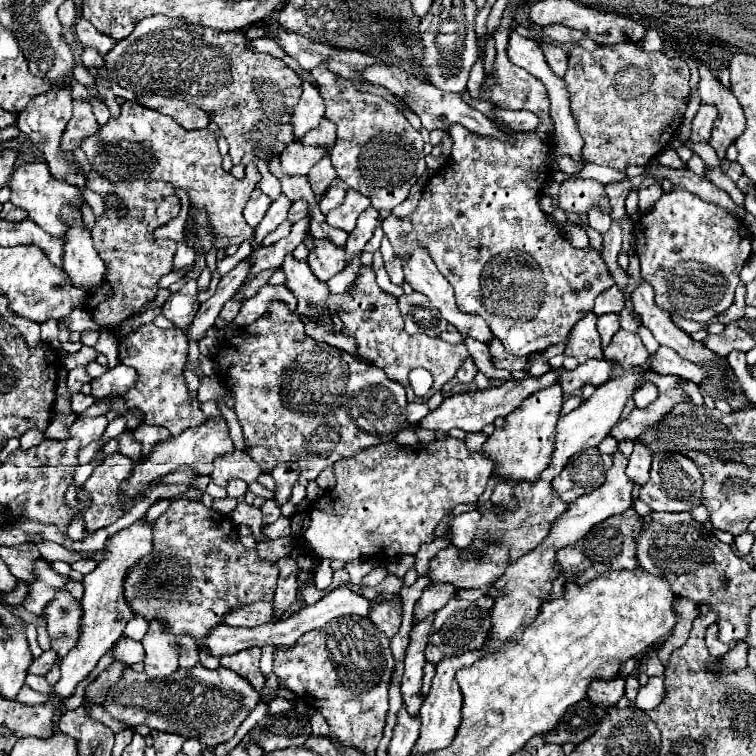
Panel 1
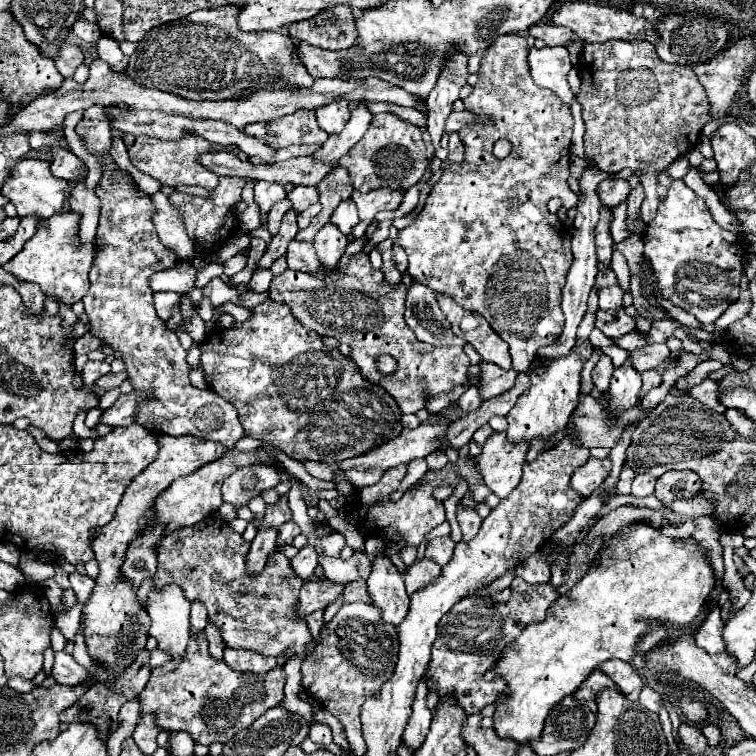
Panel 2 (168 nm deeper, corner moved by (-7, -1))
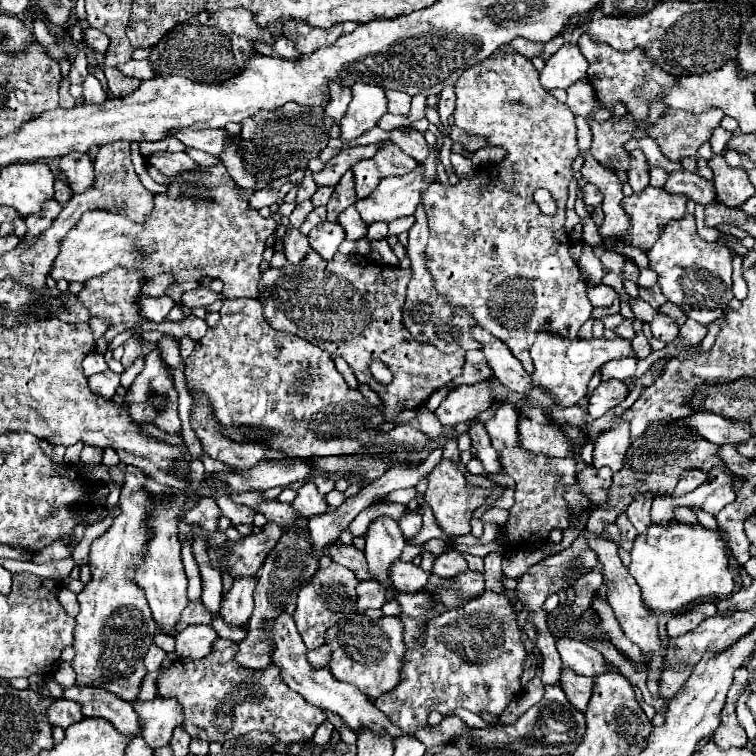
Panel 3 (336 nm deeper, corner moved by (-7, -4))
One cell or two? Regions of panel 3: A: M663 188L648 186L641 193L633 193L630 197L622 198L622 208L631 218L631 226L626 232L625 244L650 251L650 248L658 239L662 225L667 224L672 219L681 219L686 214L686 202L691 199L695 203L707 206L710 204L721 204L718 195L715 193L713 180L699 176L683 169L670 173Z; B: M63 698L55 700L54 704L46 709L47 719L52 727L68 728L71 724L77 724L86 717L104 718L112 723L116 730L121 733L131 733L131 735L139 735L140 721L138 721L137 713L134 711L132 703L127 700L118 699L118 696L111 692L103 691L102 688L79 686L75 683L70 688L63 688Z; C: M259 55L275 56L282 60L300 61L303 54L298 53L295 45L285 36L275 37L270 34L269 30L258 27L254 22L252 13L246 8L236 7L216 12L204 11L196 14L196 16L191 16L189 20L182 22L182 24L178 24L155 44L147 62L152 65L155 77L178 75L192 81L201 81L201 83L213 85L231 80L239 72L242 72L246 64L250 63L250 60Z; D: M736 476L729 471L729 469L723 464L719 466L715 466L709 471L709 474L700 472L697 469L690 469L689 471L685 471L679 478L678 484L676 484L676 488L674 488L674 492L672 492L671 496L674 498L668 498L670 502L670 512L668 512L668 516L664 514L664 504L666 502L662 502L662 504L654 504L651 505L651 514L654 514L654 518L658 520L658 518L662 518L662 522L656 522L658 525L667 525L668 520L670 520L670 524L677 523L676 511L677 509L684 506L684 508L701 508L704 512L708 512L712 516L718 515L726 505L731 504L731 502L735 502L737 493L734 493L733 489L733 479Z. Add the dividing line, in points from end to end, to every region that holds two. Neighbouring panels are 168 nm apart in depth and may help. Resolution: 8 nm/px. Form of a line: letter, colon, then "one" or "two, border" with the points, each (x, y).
A: two, border (663, 189), (669, 192), (684, 194), (690, 198)
B: two, border (64, 699), (76, 702), (81, 708), (82, 713), (87, 716)
C: two, border (275, 37), (271, 44), (256, 41), (253, 44), (253, 47), (260, 54)
D: two, border (707, 475), (699, 486), (674, 498)

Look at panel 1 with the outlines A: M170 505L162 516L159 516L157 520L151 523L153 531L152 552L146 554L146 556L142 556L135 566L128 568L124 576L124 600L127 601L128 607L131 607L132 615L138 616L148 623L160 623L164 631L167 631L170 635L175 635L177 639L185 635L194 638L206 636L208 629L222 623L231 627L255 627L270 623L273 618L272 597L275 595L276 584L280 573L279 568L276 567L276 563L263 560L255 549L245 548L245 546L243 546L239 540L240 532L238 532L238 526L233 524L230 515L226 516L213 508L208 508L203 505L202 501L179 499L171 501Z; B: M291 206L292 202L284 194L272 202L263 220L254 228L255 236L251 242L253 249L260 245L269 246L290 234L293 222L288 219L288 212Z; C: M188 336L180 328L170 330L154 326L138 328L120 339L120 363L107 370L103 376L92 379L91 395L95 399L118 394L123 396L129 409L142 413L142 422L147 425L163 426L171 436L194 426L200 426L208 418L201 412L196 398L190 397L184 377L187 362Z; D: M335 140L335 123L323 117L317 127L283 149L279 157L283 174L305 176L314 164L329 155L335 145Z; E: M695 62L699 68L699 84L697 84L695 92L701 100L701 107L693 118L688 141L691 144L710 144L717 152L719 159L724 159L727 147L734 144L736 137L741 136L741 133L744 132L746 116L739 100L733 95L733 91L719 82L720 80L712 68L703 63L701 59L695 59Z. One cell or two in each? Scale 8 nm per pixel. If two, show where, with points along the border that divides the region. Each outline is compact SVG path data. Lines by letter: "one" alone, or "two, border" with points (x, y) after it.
A: two, border (271, 601), (259, 600), (237, 605), (221, 617), (222, 622)
B: two, border (287, 219), (271, 231), (262, 241), (262, 244)
C: two, border (120, 363), (129, 365), (138, 374), (133, 386), (124, 394), (124, 397)
D: two, border (298, 140), (303, 145), (320, 146), (329, 151)
E: two, border (701, 105), (710, 104), (717, 111), (710, 132), (710, 143)

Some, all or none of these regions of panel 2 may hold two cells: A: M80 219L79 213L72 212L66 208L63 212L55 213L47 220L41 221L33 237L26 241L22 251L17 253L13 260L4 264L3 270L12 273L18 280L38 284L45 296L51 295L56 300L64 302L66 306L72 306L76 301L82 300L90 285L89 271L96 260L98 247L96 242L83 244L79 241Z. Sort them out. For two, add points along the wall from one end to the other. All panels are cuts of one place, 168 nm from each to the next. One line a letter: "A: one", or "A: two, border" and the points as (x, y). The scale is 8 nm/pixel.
A: one

